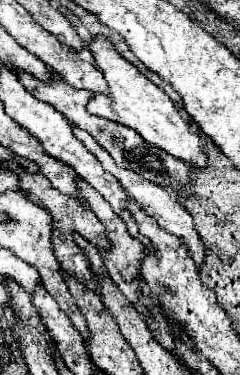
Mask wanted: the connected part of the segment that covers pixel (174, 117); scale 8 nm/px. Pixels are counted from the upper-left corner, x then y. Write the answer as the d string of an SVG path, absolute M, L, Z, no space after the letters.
M91 36L89 38L89 48L91 48L91 54L93 54L93 60L95 60L97 68L105 74L109 94L95 92L93 98L87 104L87 112L95 114L95 116L103 116L107 120L115 120L123 126L133 128L147 142L151 142L153 146L159 146L161 150L169 152L171 156L175 156L183 162L191 162L199 168L207 166L207 158L205 158L205 154L201 152L201 146L199 146L199 136L197 136L197 132L193 132L195 128L189 126L189 118L173 106L173 102L169 100L169 96L161 88L157 88L131 62L127 62L115 50L113 42L107 36Z

